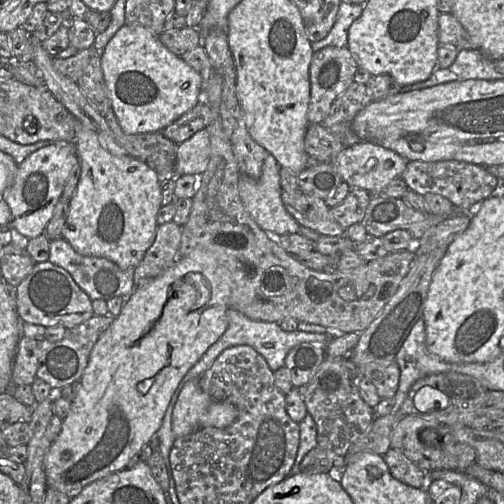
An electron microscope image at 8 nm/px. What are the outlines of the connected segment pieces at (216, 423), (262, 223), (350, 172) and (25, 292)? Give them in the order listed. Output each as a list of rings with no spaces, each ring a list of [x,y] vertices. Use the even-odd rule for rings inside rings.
[[[198,379],[188,381],[181,391],[172,415],[175,438],[206,427],[226,428],[238,417],[236,407],[213,400],[202,391]]]
[[[267,154],[261,176],[257,179],[240,174],[238,190],[241,201],[251,218],[272,238],[285,234],[298,233],[300,225],[286,210],[282,201],[282,189],[280,184],[280,166],[276,159]]]
[[[359,142],[356,143],[352,146],[348,146],[348,147],[344,147],[342,149],[342,151],[336,156],[336,158],[333,160],[333,162],[324,162],[324,163],[332,163],[333,167],[335,168],[335,170],[337,171],[337,173],[341,176],[341,178],[347,182],[351,187],[359,187],[362,189],[367,190],[368,192],[370,192],[370,194],[376,194],[378,192],[380,192],[383,188],[385,188],[393,179],[401,177],[402,173],[404,172],[404,170],[406,169],[407,163],[408,161],[402,157],[401,155],[399,155],[398,153],[394,152],[393,150],[390,150],[388,148],[382,147],[380,145],[371,143],[371,142]]]
[[[48,260],[36,263],[15,290],[17,312],[23,323],[41,325],[45,328],[63,326],[70,330],[94,315],[90,297],[66,270]]]

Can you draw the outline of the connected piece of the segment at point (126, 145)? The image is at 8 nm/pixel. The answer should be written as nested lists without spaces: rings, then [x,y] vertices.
[[[113,110],[105,113],[105,119],[116,141],[129,156],[148,164],[160,179],[175,179],[175,163],[178,144],[167,139],[162,132],[127,134],[123,131]]]

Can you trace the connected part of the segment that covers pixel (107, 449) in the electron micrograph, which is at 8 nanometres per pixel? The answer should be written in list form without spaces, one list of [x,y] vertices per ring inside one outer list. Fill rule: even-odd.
[[[200,248],[194,249],[185,257],[178,257],[173,266],[159,277],[150,280],[144,285],[135,287],[133,292],[126,298],[119,315],[113,319],[111,325],[94,345],[87,367],[80,379],[80,388],[76,398],[71,403],[70,410],[63,420],[61,432],[57,439],[52,442],[47,454],[45,455],[44,471],[47,487],[54,488],[66,494],[71,499],[77,496],[92,482],[126,469],[130,458],[139,453],[145,445],[148,445],[151,437],[156,434],[161,427],[171,398],[183,377],[226,331],[228,327],[227,311],[230,308],[230,294],[231,277],[229,270],[225,266],[221,265],[211,252]]]

